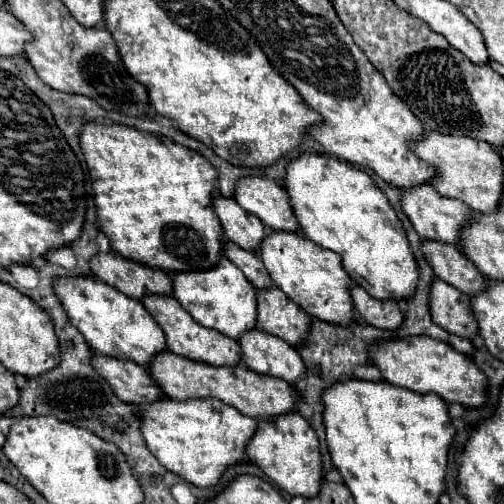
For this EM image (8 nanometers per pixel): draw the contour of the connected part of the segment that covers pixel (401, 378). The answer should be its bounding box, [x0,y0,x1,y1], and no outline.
[371,336,489,408]

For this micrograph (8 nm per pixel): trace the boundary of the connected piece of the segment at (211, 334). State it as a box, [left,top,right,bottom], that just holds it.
[141,296,241,366]

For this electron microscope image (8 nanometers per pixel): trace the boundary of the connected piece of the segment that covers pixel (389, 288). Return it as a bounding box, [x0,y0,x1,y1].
[285,154,419,300]

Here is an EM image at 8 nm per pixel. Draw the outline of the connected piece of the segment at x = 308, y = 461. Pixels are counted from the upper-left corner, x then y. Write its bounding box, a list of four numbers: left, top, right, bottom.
[247,412,323,496]

